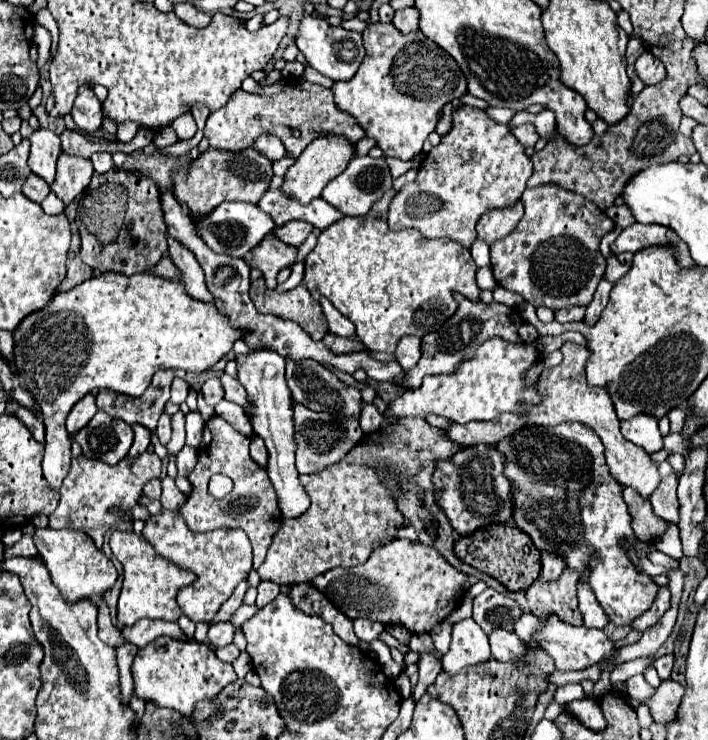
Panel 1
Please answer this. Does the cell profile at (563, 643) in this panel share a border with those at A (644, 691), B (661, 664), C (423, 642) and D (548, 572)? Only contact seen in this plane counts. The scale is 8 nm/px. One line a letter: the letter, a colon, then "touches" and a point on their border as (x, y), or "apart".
A: apart
B: apart
C: apart
D: apart

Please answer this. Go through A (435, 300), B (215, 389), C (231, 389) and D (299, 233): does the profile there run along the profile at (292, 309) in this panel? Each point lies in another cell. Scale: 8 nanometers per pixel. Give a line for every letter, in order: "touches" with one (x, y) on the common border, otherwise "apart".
A: touches (308, 289)
B: apart
C: apart
D: apart

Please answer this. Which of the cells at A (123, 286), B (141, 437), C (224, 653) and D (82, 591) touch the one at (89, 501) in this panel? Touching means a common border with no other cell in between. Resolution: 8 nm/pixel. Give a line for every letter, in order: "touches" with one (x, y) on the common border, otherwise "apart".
A: touches (66, 474)
B: touches (136, 456)
C: apart
D: touches (77, 530)

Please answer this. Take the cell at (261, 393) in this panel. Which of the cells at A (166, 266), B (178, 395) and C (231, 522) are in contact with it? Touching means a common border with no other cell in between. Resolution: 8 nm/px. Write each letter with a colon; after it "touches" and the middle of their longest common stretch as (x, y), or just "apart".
A: apart
B: apart
C: touches (274, 492)

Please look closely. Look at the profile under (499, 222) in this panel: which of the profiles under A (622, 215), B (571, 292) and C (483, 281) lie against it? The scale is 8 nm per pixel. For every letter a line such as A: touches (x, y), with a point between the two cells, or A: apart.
A: apart
B: touches (516, 225)
C: apart

